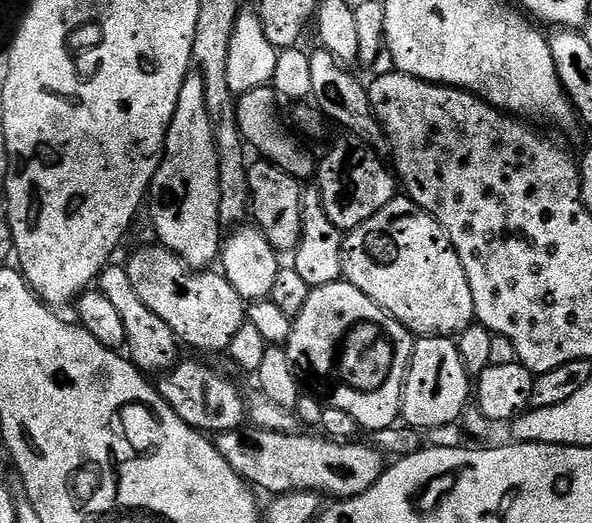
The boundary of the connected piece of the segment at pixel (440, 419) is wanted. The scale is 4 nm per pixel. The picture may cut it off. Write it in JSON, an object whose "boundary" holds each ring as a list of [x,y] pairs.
{"boundary":[[[420,336],[411,352],[403,384],[402,424],[420,431],[443,429],[454,421],[456,424],[462,418],[464,409],[468,408],[472,393],[473,381],[461,359],[458,344],[449,337]]]}

